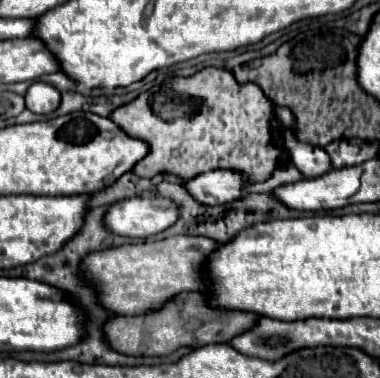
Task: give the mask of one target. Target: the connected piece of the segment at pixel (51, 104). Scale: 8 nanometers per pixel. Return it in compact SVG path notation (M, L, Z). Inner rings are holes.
M36 81L30 85L30 89L26 91L24 97L26 97L26 107L30 111L46 115L46 113L52 113L58 109L62 95L60 95L60 91L52 89L52 85Z

